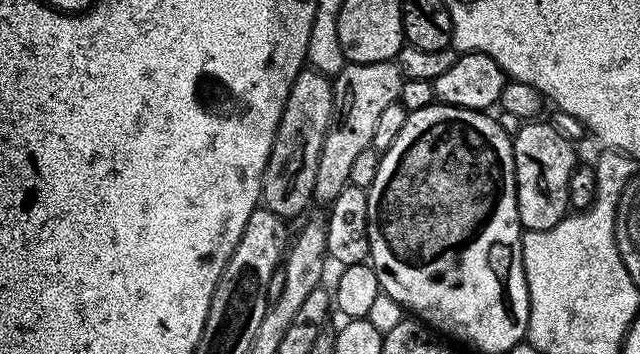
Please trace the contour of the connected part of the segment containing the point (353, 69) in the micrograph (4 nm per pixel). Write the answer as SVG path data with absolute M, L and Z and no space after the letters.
M395 60L382 63L345 64L344 70L335 74L332 81L332 126L326 131L322 155L318 155L318 175L314 175L313 198L317 202L331 203L342 195L350 179L350 170L356 156L372 148L374 131L382 111L399 102L400 88L405 78Z

